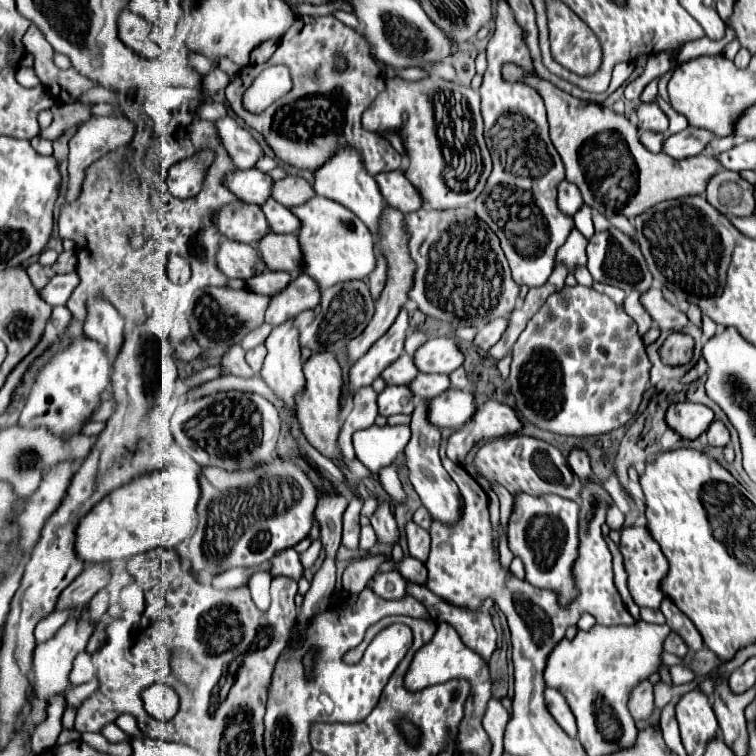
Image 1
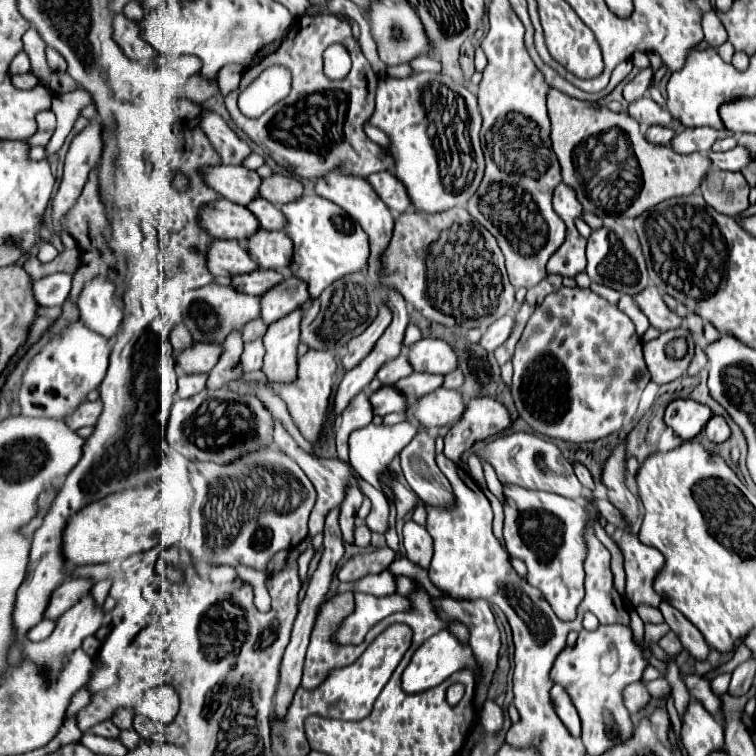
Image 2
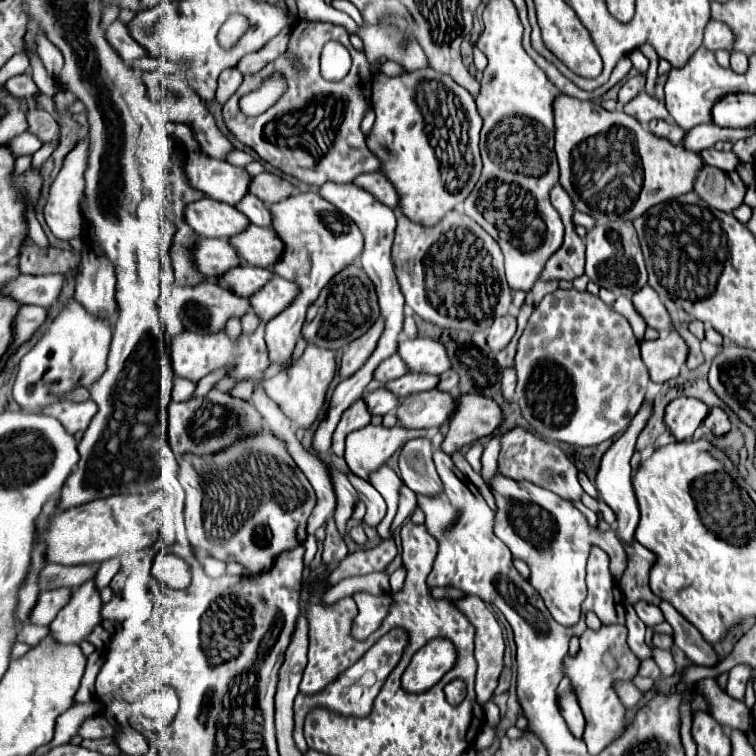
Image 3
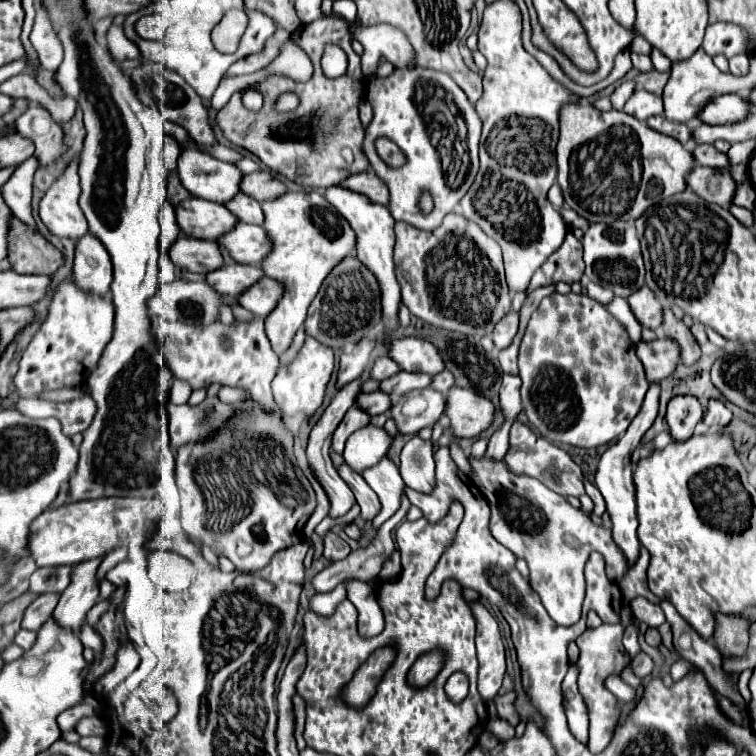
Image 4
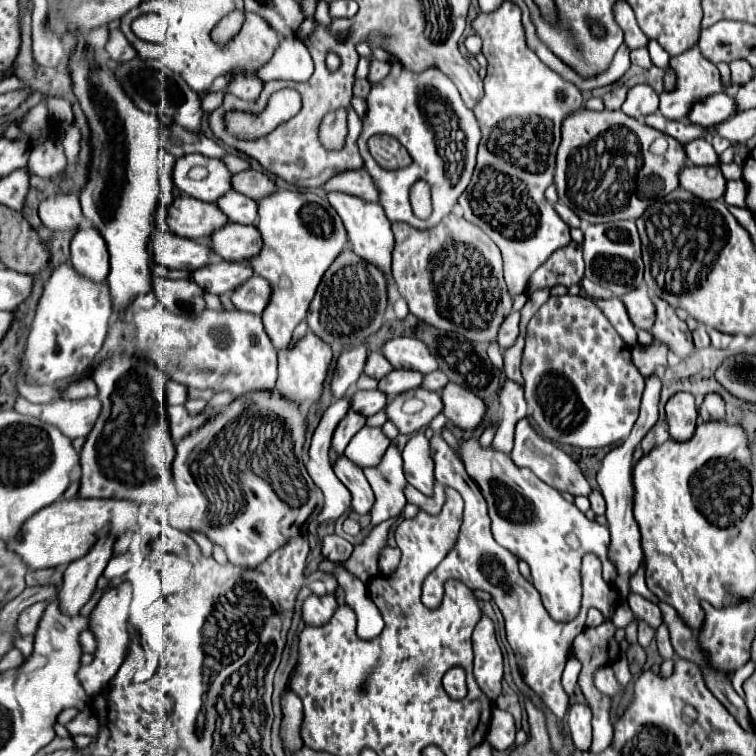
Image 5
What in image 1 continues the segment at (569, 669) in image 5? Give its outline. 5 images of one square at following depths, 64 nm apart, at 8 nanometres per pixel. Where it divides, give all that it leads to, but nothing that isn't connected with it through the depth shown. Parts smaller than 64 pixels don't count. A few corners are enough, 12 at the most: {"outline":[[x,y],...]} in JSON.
{"outline":[[546,688],[546,704],[562,730],[576,738],[576,718],[556,688]]}

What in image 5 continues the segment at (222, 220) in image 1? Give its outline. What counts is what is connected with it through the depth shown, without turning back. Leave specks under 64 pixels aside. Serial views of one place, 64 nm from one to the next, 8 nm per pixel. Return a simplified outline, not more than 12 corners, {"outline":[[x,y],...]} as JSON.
{"outline":[[174,198],[154,222],[172,234],[206,242],[228,222],[216,204]]}

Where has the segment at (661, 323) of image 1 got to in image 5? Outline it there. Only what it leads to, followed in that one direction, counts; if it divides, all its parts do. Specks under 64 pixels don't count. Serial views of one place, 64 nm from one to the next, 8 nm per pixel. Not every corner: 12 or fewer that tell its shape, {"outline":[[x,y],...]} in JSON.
{"outline":[[646,286],[620,300],[636,328],[650,330],[654,304]]}

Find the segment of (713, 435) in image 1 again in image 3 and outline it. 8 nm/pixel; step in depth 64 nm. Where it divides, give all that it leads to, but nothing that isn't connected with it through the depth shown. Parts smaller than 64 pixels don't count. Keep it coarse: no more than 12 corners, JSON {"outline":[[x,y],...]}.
{"outline":[[710,408],[704,426],[722,436],[730,430],[730,418],[722,408]]}

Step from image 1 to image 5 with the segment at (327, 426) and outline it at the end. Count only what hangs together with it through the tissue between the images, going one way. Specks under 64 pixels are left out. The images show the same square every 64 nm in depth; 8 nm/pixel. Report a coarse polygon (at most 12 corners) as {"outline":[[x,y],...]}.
{"outline":[[306,332],[278,350],[276,390],[318,400],[330,346]]}

